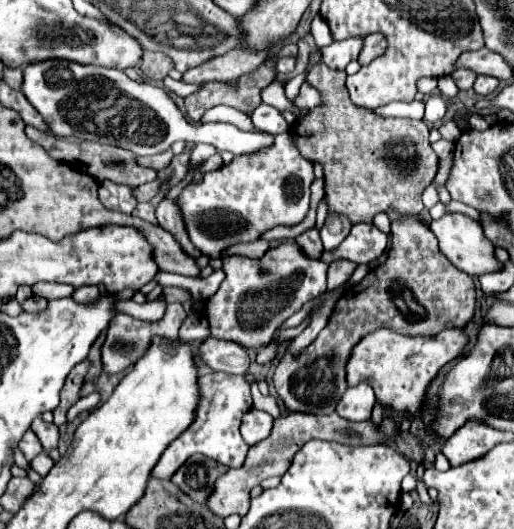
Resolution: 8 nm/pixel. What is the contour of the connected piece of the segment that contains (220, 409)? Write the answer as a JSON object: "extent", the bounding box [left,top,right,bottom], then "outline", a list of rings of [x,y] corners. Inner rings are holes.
{"extent":[151,372,251,480],"outline":[[[209,372],[199,378],[199,386],[201,386],[201,404],[195,422],[177,440],[169,444],[169,450],[163,452],[157,466],[153,468],[151,478],[171,480],[175,470],[179,470],[181,464],[185,464],[185,460],[193,454],[203,454],[207,458],[213,458],[215,462],[223,462],[229,468],[239,468],[245,462],[249,446],[245,446],[239,434],[239,426],[241,426],[241,416],[251,408],[249,382],[245,380],[245,376]]]}

